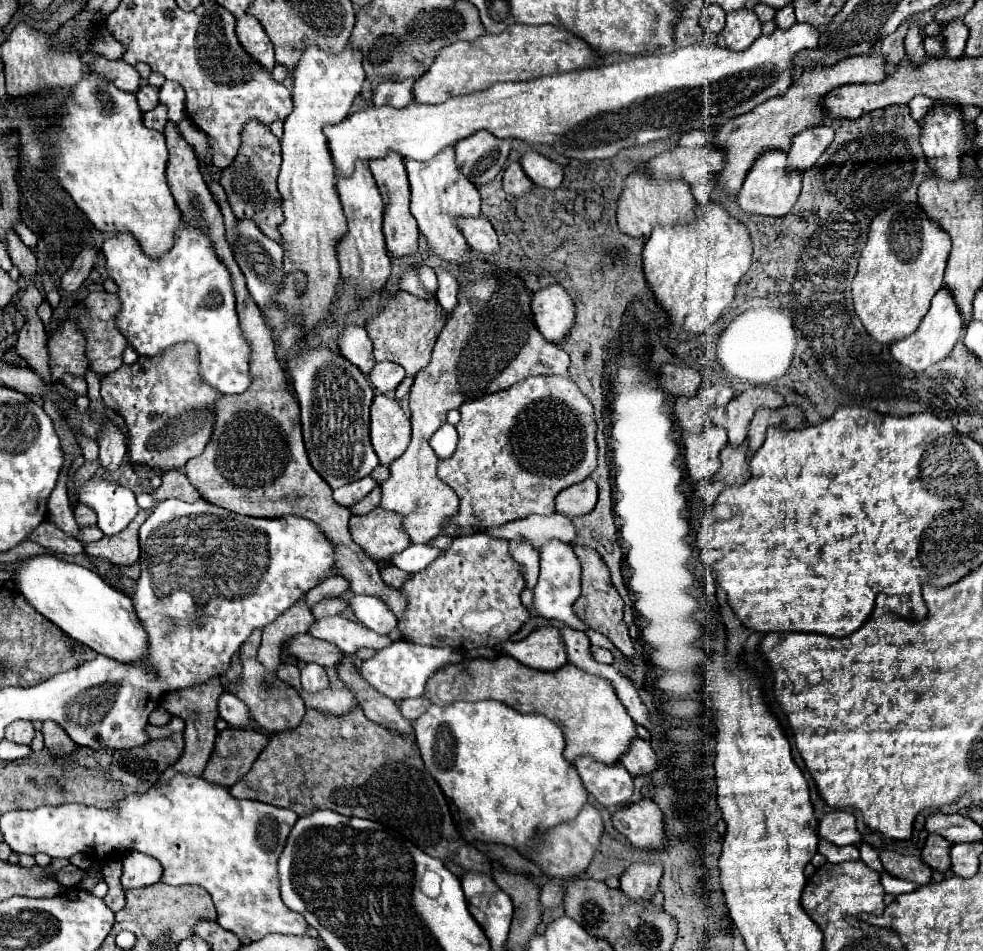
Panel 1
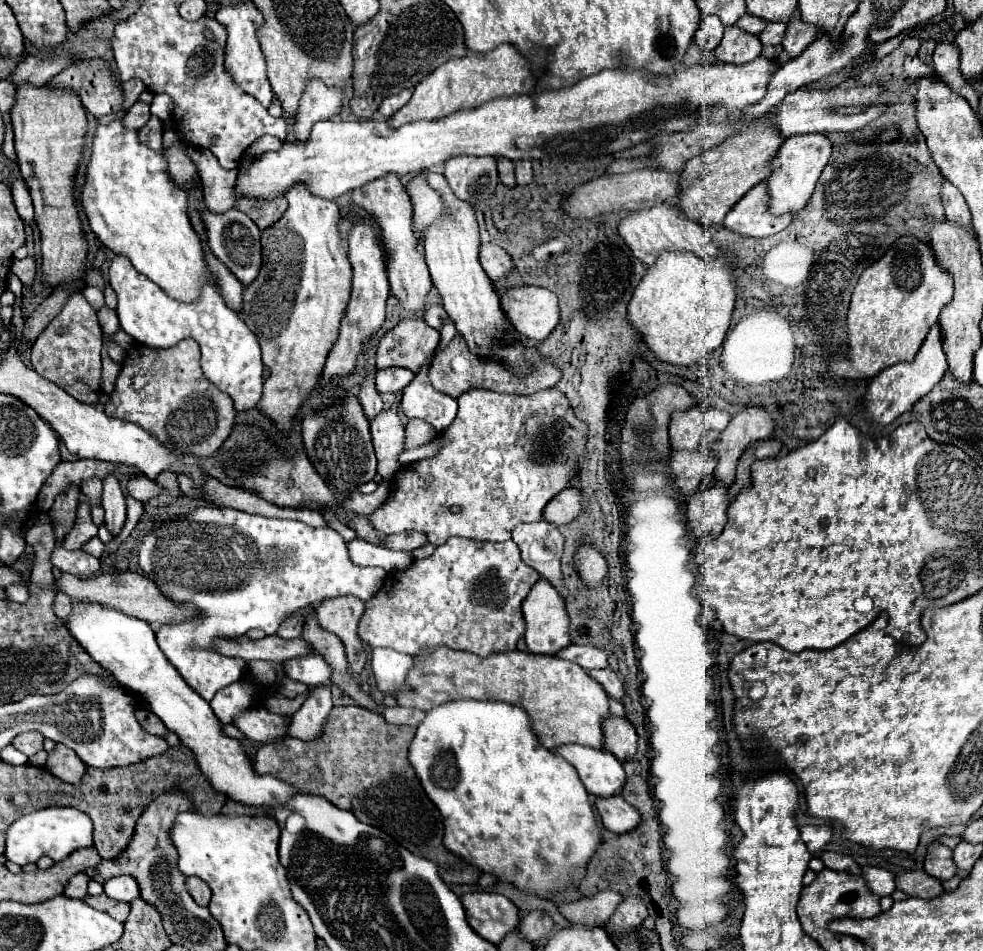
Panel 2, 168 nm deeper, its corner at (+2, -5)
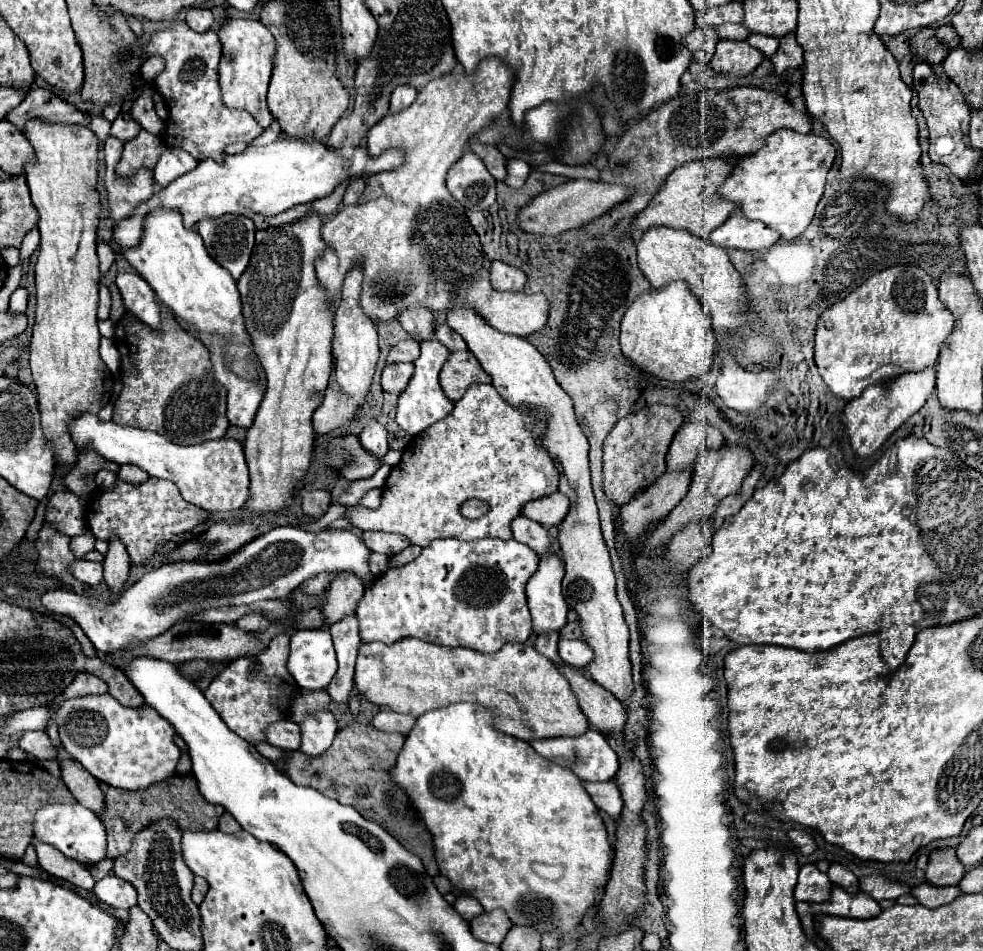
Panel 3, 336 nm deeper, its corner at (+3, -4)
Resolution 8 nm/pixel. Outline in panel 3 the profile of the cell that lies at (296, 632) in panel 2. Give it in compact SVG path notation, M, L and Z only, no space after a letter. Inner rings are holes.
M281 633L271 639L267 651L263 651L257 659L241 657L229 663L205 691L207 701L229 725L229 729L251 745L265 741L265 727L289 713L289 697L297 691L297 683L285 667L285 655L289 655L289 639L289 633Z

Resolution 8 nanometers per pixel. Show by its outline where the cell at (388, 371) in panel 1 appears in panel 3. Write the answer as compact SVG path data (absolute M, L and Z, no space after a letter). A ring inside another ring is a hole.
M393 363L385 365L381 373L381 387L389 393L401 393L405 389L405 383L409 383L409 375L413 375L411 363Z

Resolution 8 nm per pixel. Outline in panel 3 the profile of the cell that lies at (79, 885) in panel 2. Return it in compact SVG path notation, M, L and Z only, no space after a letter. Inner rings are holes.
M105 858L98 863L96 863L90 870L91 875L96 881L107 876L112 870L114 859Z

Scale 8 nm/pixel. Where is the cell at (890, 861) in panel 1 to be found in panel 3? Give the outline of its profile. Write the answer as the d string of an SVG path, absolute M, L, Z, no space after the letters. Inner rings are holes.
M921 883L921 885L913 887L911 893L921 905L925 905L929 909L935 909L935 907L951 903L961 891L957 887L935 887L931 883Z

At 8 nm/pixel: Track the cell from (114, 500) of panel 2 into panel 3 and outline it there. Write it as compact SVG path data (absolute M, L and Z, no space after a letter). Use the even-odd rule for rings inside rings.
M113 537L109 541L109 549L107 549L107 555L105 555L105 561L103 561L105 583L113 591L111 599L117 599L121 595L121 589L123 589L123 583L127 579L129 567L131 567L131 559L127 555L125 545L121 543L119 537Z

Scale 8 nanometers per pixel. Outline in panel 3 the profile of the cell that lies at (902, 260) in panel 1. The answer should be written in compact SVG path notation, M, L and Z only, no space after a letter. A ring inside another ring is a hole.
M893 265L877 275L871 275L863 285L859 285L845 301L829 307L825 315L821 315L815 333L815 363L827 387L841 399L859 397L861 391L869 385L887 381L893 375L905 371L921 371L925 367L933 367L937 363L939 351L947 341L953 329L953 315L939 301L935 281L921 269L913 265Z

